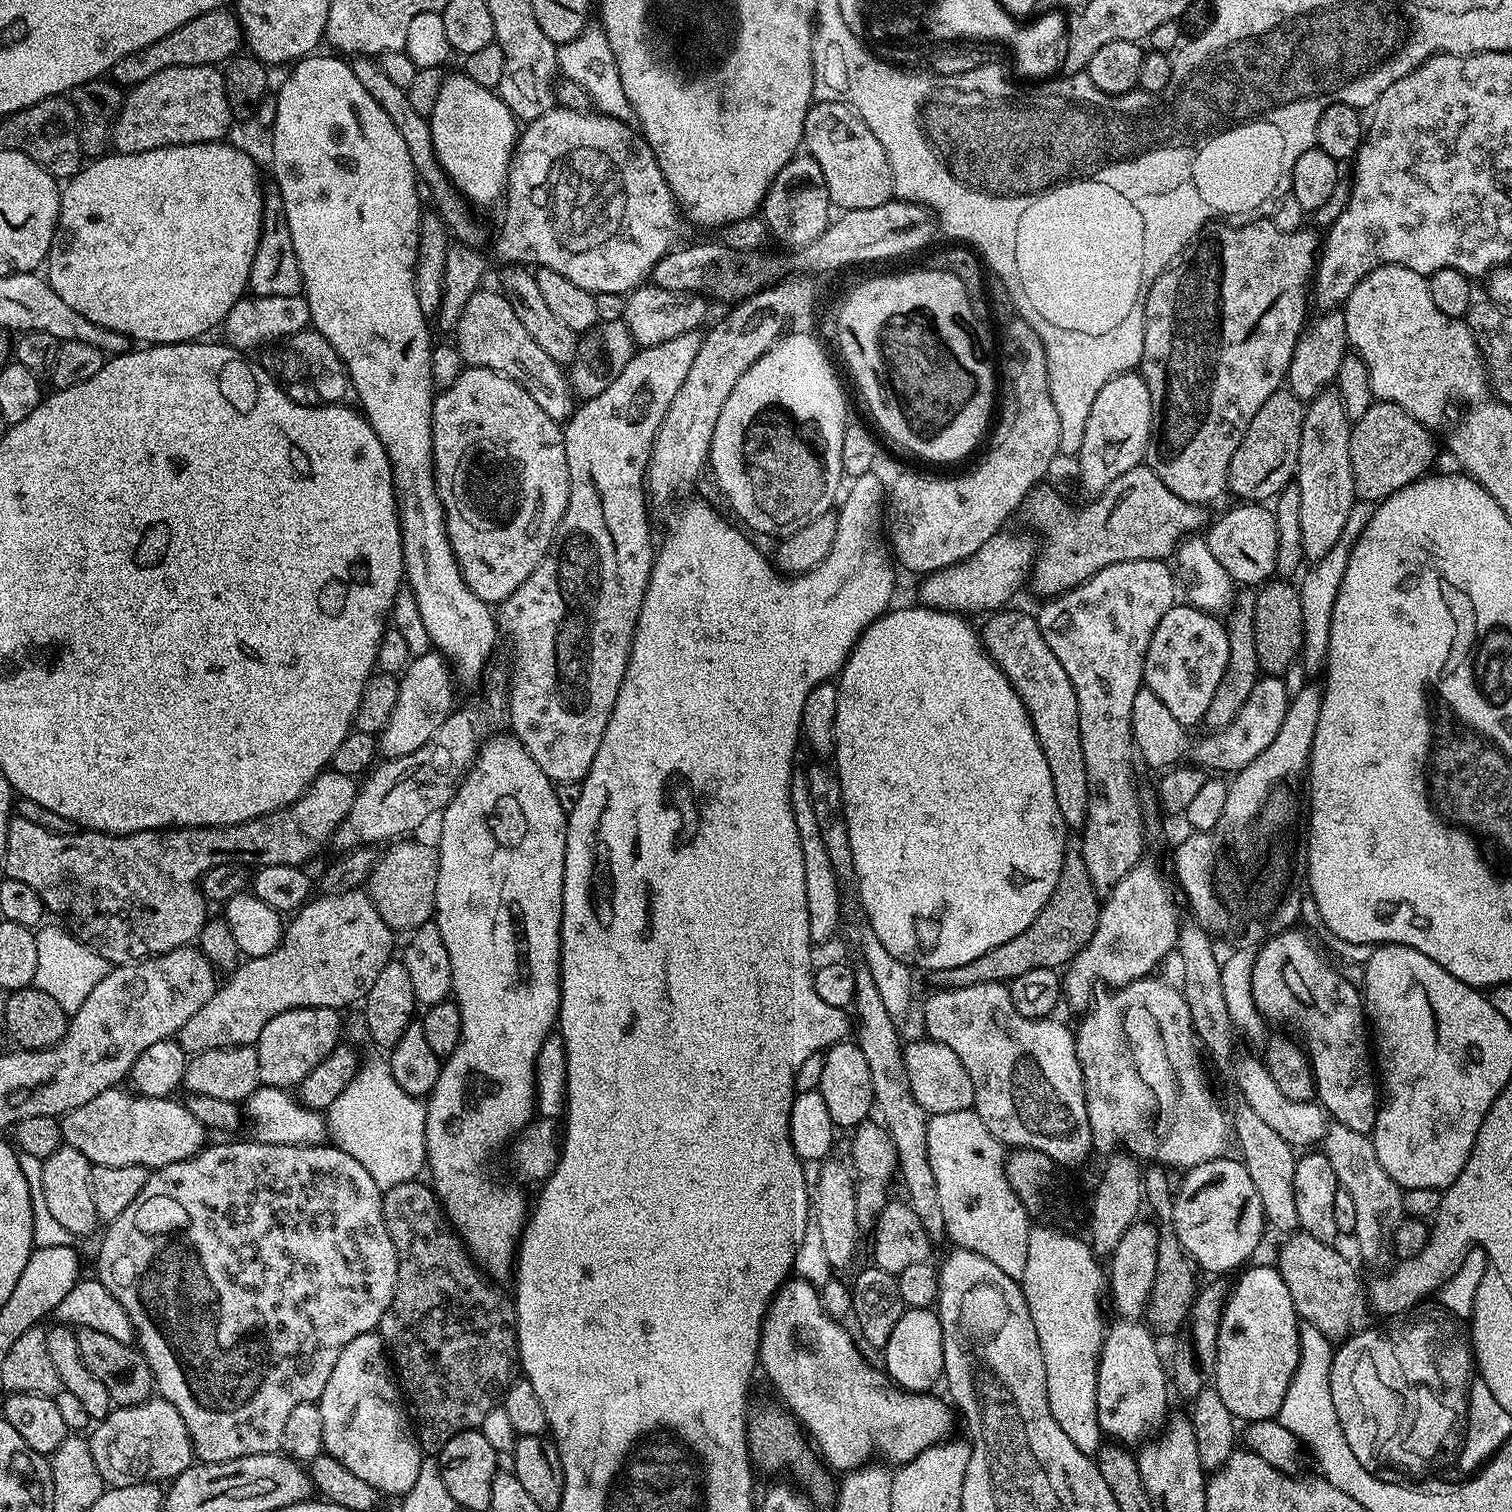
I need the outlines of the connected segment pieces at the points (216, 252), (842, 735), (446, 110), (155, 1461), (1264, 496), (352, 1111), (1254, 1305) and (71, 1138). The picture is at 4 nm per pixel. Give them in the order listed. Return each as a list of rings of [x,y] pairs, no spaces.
[[[228,143],[179,144],[145,152],[116,152],[85,163],[63,185],[60,194],[60,213],[46,261],[46,281],[55,294],[90,322],[106,327],[107,330],[118,331],[128,336],[132,342],[143,342],[148,346],[196,342],[203,337],[200,336],[203,332],[208,332],[211,328],[219,329],[231,307],[245,295],[248,288],[250,266],[254,262],[254,250],[258,250],[264,213],[262,179],[260,180],[260,172],[256,169],[251,154]]]
[[[915,606],[896,608],[877,618],[858,638],[854,650],[848,655],[840,671],[836,693],[838,710],[834,710],[834,771],[840,780],[844,821],[850,834],[850,851],[854,853],[856,879],[854,888],[860,891],[860,904],[868,915],[867,927],[877,935],[879,942],[906,965],[928,972],[963,966],[974,958],[1018,938],[1034,918],[1048,905],[1054,885],[1058,883],[1058,870],[1066,851],[1066,829],[1062,810],[1054,798],[1054,781],[1050,779],[1050,766],[1046,754],[1034,734],[1022,698],[994,663],[982,643],[982,636],[967,624],[963,615],[939,612],[936,608]]]
[[[465,74],[445,75],[430,123],[436,157],[457,191],[474,206],[501,199],[518,139],[518,119],[502,102],[499,91],[480,86]]]
[[[149,1398],[146,1402],[125,1408],[113,1407],[112,1413],[99,1421],[91,1432],[92,1436],[89,1435],[87,1441],[90,1454],[94,1456],[94,1466],[98,1466],[98,1474],[102,1474],[105,1485],[110,1488],[171,1482],[194,1463],[192,1439],[186,1430],[186,1422],[182,1422],[182,1414],[178,1414],[170,1402],[159,1398]]]
[[[1284,386],[1262,402],[1258,414],[1254,414],[1254,422],[1250,422],[1250,430],[1246,430],[1244,440],[1238,450],[1234,450],[1234,458],[1230,458],[1228,463],[1227,491],[1233,492],[1237,501],[1271,501],[1287,484],[1295,481],[1305,407],[1305,401],[1299,400]]]
[[[365,1059],[350,1086],[346,1086],[326,1110],[326,1132],[331,1143],[360,1163],[383,1190],[417,1179],[419,1172],[425,1171],[427,1113],[427,1103],[421,1097],[406,1094],[406,1090],[394,1082],[387,1059]]]
[[[1245,1267],[1239,1273],[1240,1281],[1231,1285],[1228,1301],[1224,1304],[1222,1322],[1218,1330],[1218,1358],[1214,1377],[1216,1392],[1222,1394],[1222,1402],[1226,1402],[1226,1407],[1240,1422],[1279,1417],[1282,1398],[1286,1398],[1286,1390],[1294,1378],[1294,1370],[1300,1357],[1301,1321],[1294,1310],[1294,1302],[1286,1282],[1282,1282],[1275,1267],[1252,1267]]]
[[[123,1087],[107,1088],[98,1094],[98,1098],[90,1098],[86,1106],[78,1106],[65,1112],[60,1120],[60,1135],[63,1143],[69,1148],[78,1150],[87,1158],[89,1164],[95,1166],[142,1166],[149,1170],[165,1168],[168,1164],[189,1160],[205,1147],[206,1129],[201,1125],[184,1102],[166,1096],[142,1096],[133,1094]]]

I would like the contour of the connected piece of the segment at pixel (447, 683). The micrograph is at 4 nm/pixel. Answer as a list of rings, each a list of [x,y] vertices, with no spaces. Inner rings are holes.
[[[429,650],[421,656],[414,656],[408,661],[407,668],[399,677],[398,700],[383,730],[378,734],[378,752],[384,760],[402,758],[414,754],[442,726],[442,722],[454,711],[452,704],[452,684],[454,673],[449,661],[435,650]]]

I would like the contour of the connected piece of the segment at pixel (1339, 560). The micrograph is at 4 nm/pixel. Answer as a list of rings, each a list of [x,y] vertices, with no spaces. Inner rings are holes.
[[[1358,502],[1350,510],[1350,518],[1346,518],[1346,526],[1342,526],[1342,534],[1334,546],[1322,559],[1315,561],[1308,573],[1303,573],[1304,581],[1298,584],[1302,604],[1302,630],[1304,631],[1304,644],[1302,663],[1305,673],[1312,674],[1325,667],[1330,646],[1330,618],[1334,614],[1334,600],[1338,598],[1338,586],[1342,586],[1342,578],[1346,574],[1346,562],[1350,562],[1352,547],[1357,538],[1366,530],[1372,517],[1373,505],[1368,502]]]

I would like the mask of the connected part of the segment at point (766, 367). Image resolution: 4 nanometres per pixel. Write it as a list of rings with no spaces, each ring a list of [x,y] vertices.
[[[791,332],[781,336],[772,349],[738,378],[738,386],[730,390],[730,398],[726,398],[722,414],[718,414],[710,446],[710,472],[712,468],[729,506],[754,531],[775,538],[802,530],[806,522],[814,522],[814,518],[826,514],[837,503],[842,492],[840,480],[845,479],[842,434],[850,423],[844,388],[823,346],[808,332]]]

